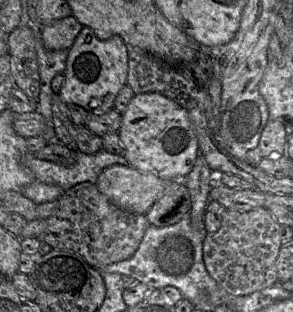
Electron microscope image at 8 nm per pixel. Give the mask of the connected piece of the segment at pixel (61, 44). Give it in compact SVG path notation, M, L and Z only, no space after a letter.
M73 16L41 25L41 36L48 50L70 49L83 25Z

